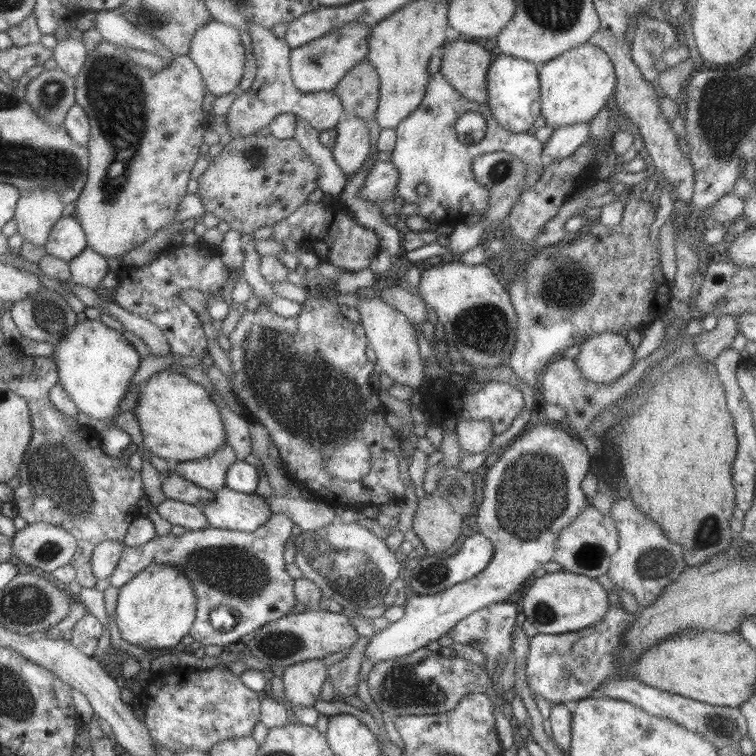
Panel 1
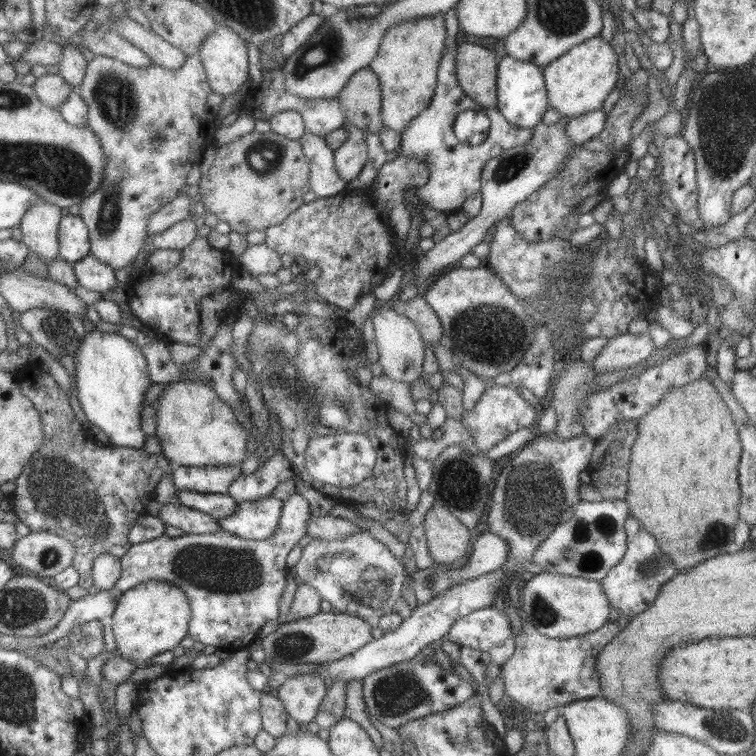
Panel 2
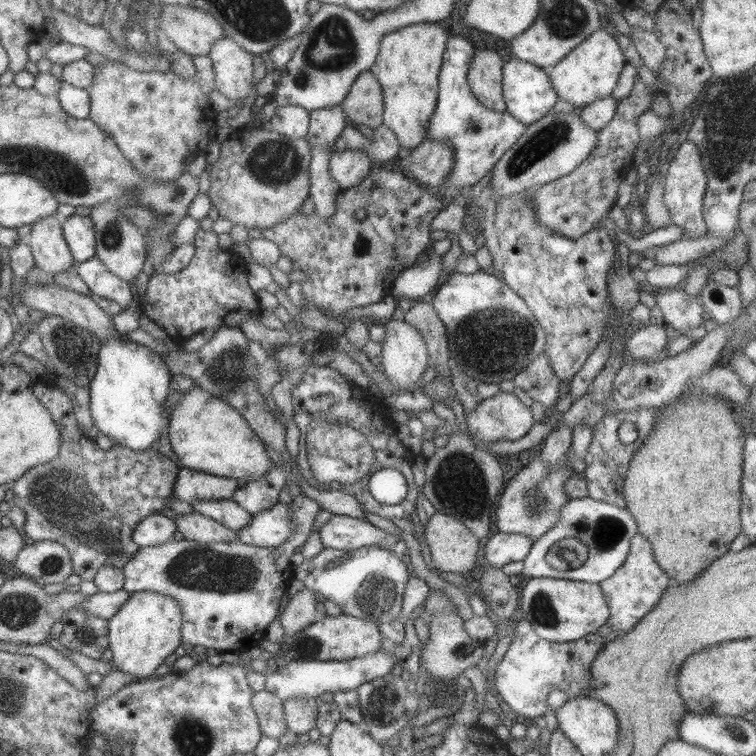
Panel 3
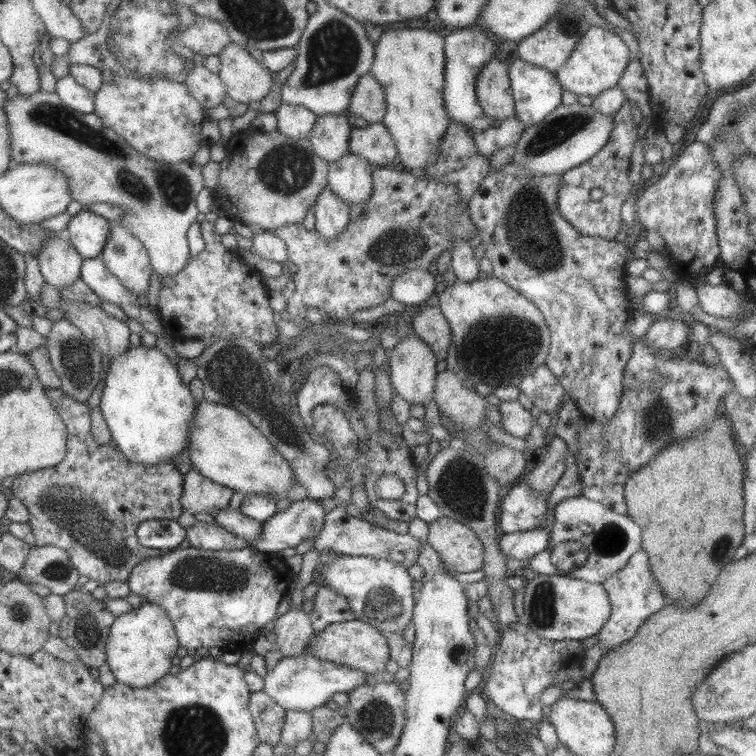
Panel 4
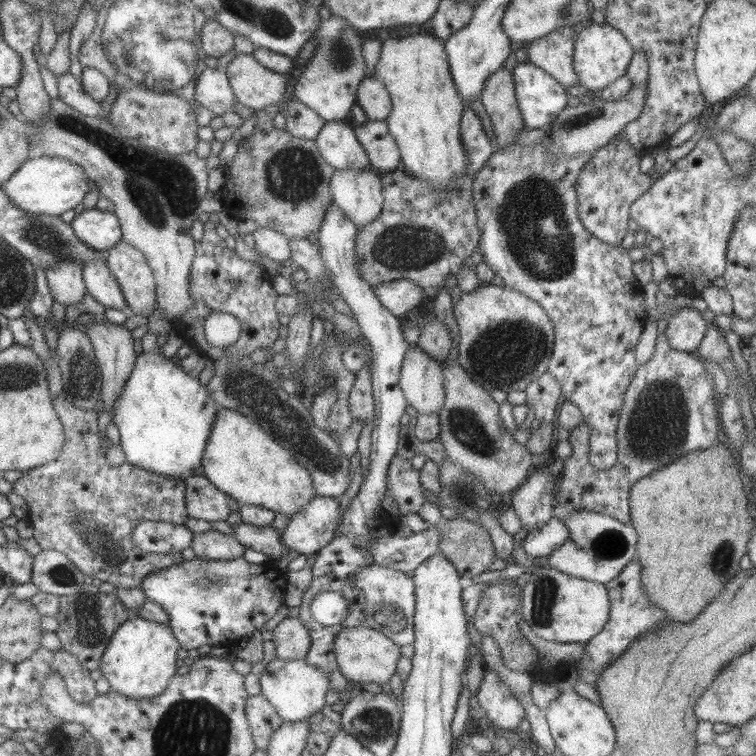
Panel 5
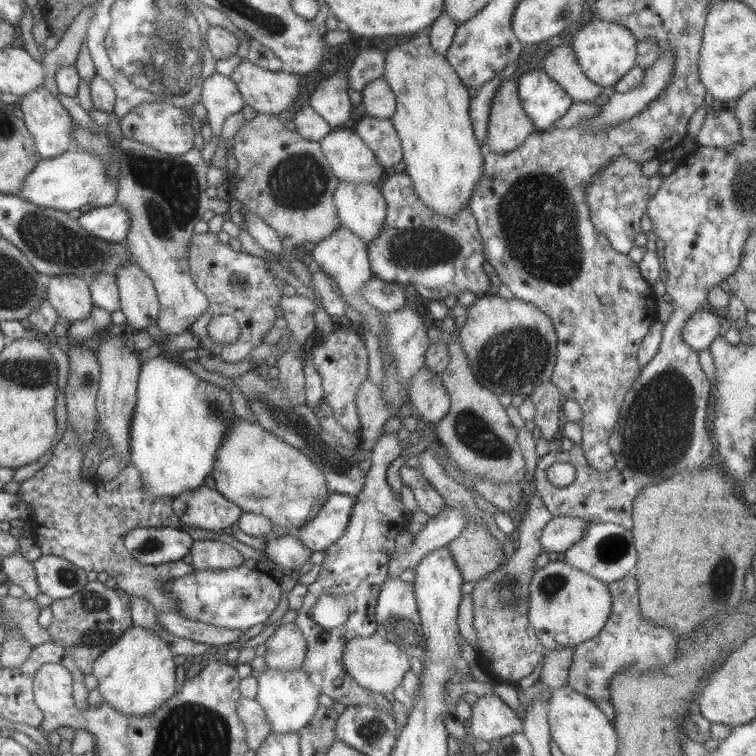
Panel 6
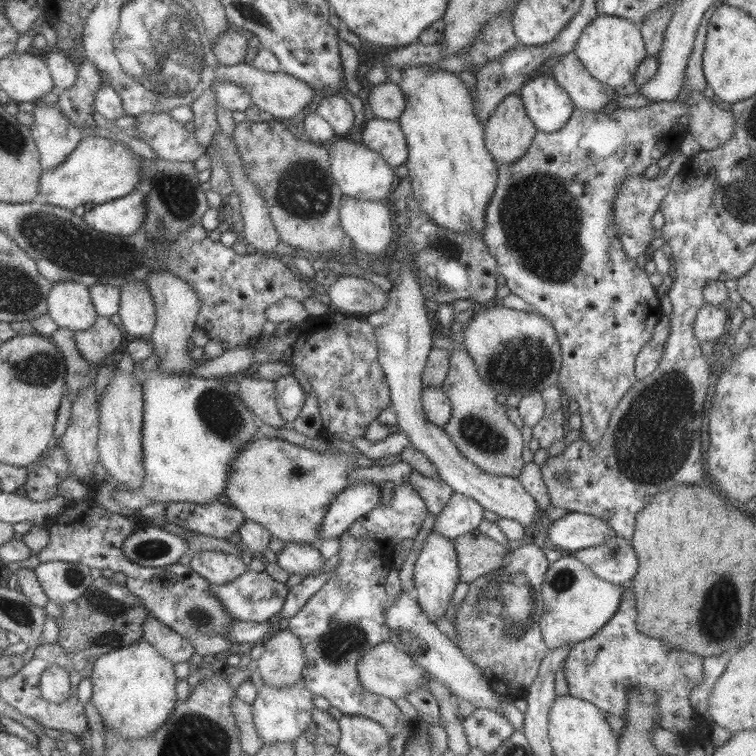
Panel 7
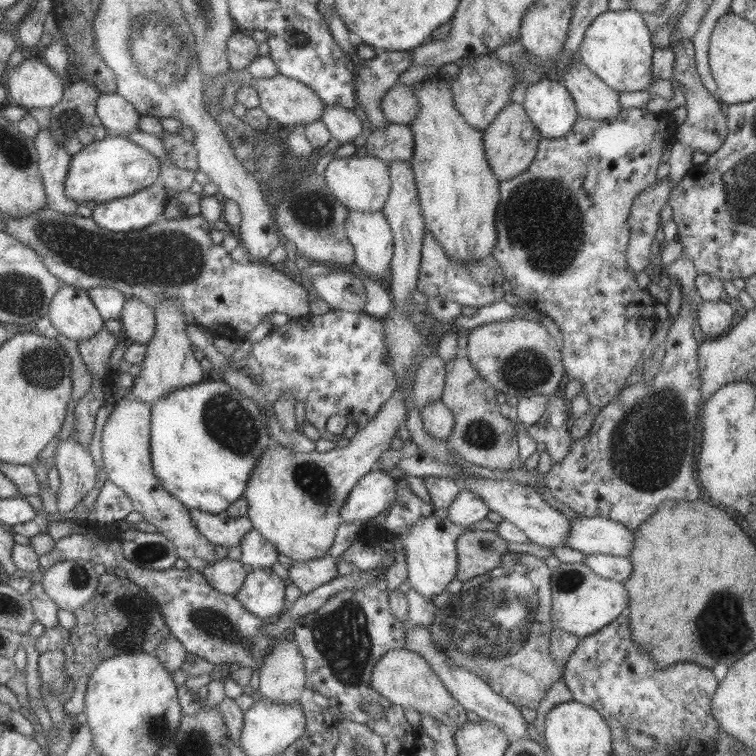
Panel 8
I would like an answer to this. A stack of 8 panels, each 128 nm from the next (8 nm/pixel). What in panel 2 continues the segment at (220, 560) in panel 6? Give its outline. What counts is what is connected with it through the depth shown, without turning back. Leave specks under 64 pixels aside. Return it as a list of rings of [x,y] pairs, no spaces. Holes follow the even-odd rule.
[[[163,505],[157,516],[169,526],[175,526],[185,534],[211,534],[219,530],[219,523],[203,512],[185,506]]]

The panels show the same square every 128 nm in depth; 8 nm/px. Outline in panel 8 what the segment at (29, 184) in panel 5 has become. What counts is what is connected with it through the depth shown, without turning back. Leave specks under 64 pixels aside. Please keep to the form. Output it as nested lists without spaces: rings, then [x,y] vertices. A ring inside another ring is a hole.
[[[107,134],[101,140],[87,144],[83,150],[70,157],[69,170],[65,174],[65,195],[73,201],[84,203],[93,200],[95,203],[109,202],[110,200],[131,196],[134,192],[159,182],[159,161],[148,151],[129,141],[124,135]]]

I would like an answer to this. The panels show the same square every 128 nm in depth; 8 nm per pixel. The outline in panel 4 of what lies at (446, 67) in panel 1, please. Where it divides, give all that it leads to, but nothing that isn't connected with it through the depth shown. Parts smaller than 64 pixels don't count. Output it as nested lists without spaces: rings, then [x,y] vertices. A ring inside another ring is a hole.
[[[491,58],[476,77],[476,99],[485,116],[495,120],[515,117],[508,67]]]

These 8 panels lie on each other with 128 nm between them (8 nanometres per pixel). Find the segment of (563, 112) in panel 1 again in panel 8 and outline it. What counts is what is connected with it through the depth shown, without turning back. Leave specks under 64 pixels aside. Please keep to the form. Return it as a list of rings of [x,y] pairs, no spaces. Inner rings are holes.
[[[634,9],[622,12],[606,11],[589,24],[575,57],[608,88],[619,94],[645,91],[654,82],[651,72],[653,50],[651,33],[641,13]]]

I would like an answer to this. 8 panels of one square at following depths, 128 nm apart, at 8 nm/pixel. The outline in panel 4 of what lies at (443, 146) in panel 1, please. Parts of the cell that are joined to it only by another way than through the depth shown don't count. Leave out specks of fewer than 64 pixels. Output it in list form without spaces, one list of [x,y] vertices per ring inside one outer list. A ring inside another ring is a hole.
[[[477,21],[471,28],[463,27],[460,30],[452,30],[444,37],[444,88],[443,88],[443,108],[447,109],[449,122],[467,125],[475,143],[475,149],[479,155],[491,160],[492,154],[496,150],[501,150],[504,146],[516,143],[525,130],[525,127],[517,117],[505,118],[505,120],[495,120],[485,116],[481,106],[476,99],[476,77],[481,68],[491,60],[493,52],[496,51],[495,44],[487,37],[487,27],[482,22]]]

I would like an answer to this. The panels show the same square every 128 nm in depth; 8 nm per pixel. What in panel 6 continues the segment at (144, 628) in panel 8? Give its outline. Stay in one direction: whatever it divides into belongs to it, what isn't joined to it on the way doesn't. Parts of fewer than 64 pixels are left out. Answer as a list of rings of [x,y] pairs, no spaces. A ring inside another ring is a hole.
[[[87,581],[69,598],[51,601],[51,623],[46,631],[51,641],[65,649],[84,675],[92,672],[94,660],[132,625],[129,595],[115,587],[106,588],[99,581]]]

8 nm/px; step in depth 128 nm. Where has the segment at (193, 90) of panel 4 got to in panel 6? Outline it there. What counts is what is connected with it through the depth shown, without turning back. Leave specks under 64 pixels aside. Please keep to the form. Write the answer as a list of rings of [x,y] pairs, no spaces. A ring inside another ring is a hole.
[[[216,72],[200,83],[200,103],[206,109],[206,123],[212,134],[219,137],[225,118],[245,106],[243,97],[229,77]]]

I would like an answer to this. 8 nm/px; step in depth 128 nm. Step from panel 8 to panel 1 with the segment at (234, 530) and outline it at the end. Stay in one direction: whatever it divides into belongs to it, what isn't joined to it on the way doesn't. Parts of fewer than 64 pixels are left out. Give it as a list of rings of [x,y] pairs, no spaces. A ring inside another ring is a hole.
[[[225,444],[204,458],[177,463],[174,472],[181,479],[215,493],[226,486],[225,474],[235,462],[233,450]]]

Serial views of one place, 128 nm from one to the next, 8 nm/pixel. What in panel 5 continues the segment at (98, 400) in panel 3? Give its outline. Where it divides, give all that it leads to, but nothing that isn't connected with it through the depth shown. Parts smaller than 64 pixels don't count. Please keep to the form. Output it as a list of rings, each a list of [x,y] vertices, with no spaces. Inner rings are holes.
[[[152,351],[135,356],[133,370],[111,406],[125,462],[165,478],[185,481],[195,474],[216,420],[217,405],[197,377],[187,375],[174,358]]]

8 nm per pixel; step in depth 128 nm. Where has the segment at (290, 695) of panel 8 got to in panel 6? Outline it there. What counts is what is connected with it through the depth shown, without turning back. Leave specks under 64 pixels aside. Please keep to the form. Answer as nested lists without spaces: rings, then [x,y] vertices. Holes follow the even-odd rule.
[[[293,622],[279,624],[264,642],[263,658],[269,670],[295,670],[305,659],[307,640]]]

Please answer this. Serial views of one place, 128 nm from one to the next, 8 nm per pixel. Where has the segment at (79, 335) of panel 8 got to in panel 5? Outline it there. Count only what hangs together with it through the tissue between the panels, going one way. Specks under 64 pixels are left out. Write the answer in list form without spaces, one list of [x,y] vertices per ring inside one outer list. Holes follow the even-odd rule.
[[[73,260],[55,262],[55,265],[44,269],[44,275],[52,299],[64,307],[77,304],[86,292],[82,279],[82,265]]]

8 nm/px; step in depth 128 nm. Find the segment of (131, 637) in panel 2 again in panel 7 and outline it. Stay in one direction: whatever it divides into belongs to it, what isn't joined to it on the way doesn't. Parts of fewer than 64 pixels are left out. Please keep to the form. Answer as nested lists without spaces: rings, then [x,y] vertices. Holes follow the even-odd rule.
[[[144,639],[98,656],[88,676],[92,684],[89,702],[101,716],[102,724],[123,740],[155,734],[177,702],[175,682],[178,679],[173,673],[173,665]]]

